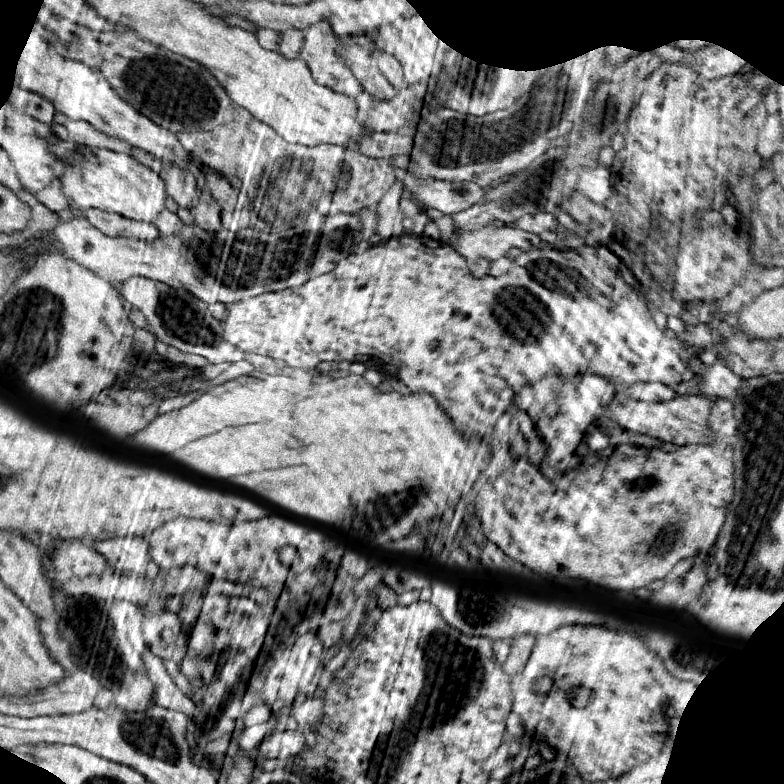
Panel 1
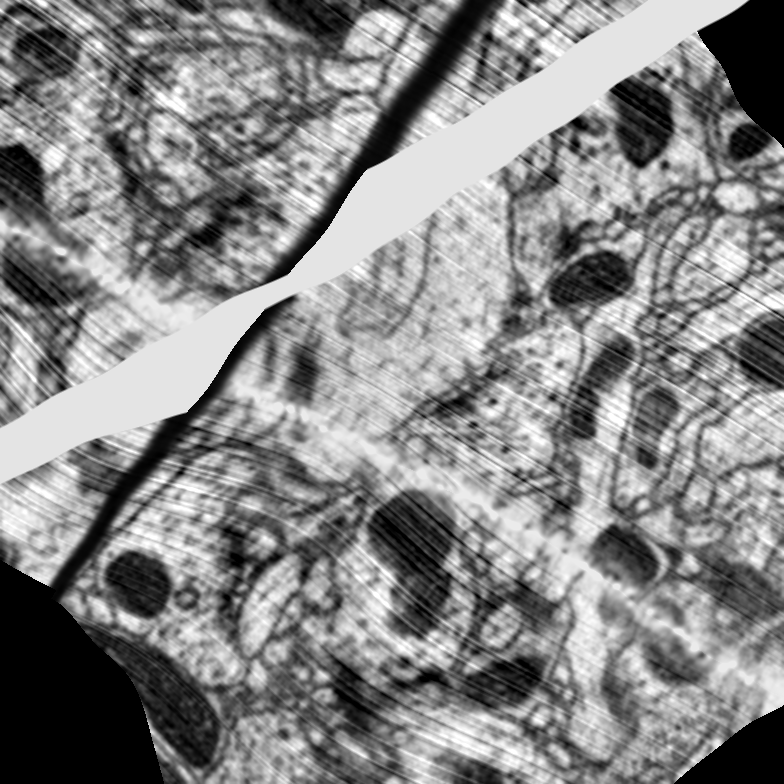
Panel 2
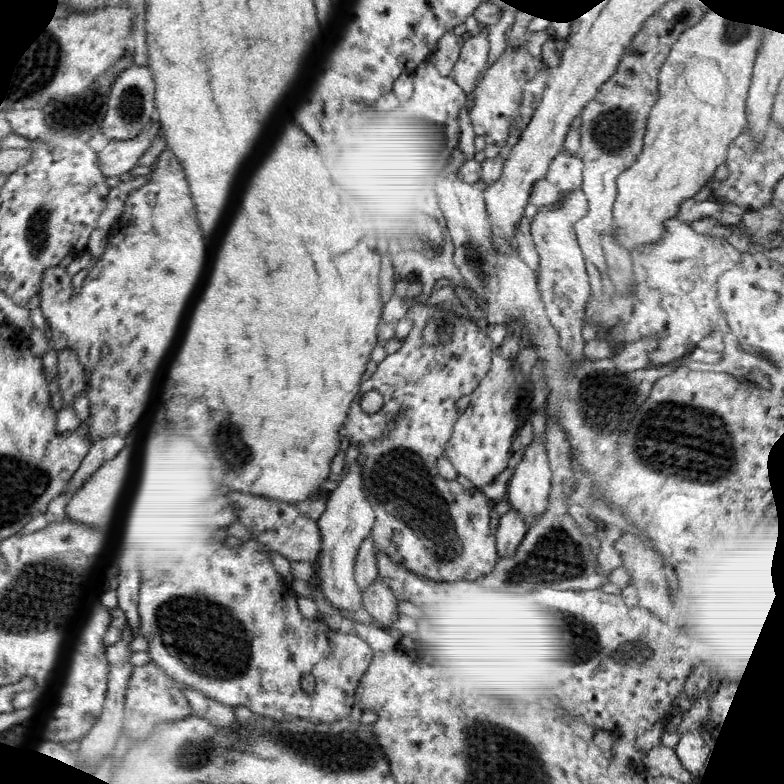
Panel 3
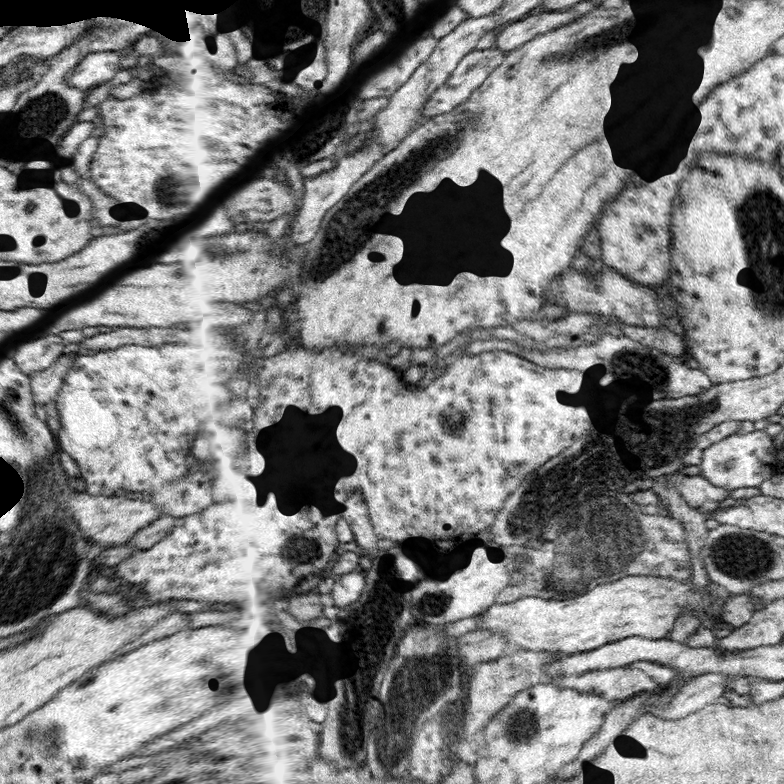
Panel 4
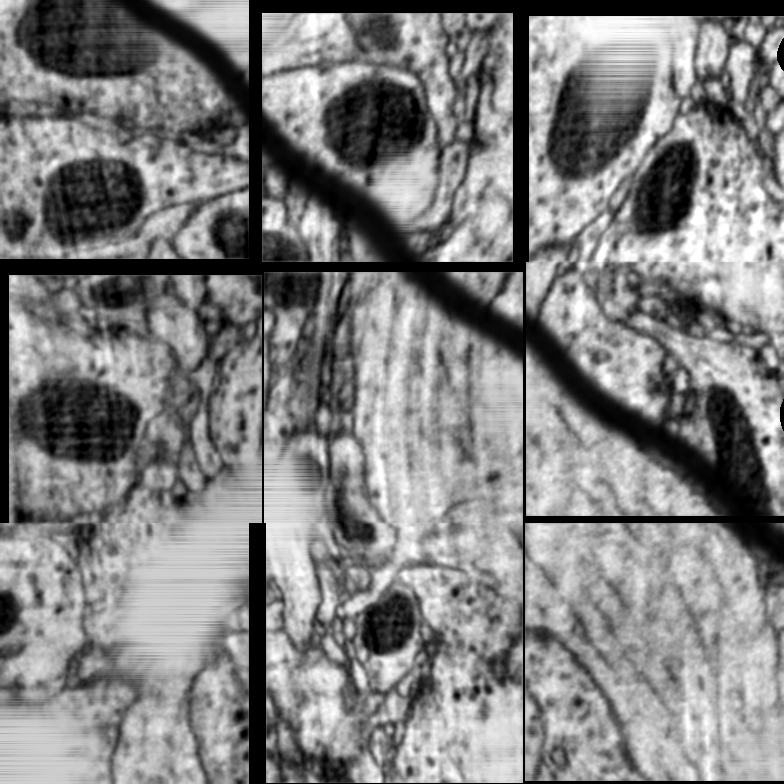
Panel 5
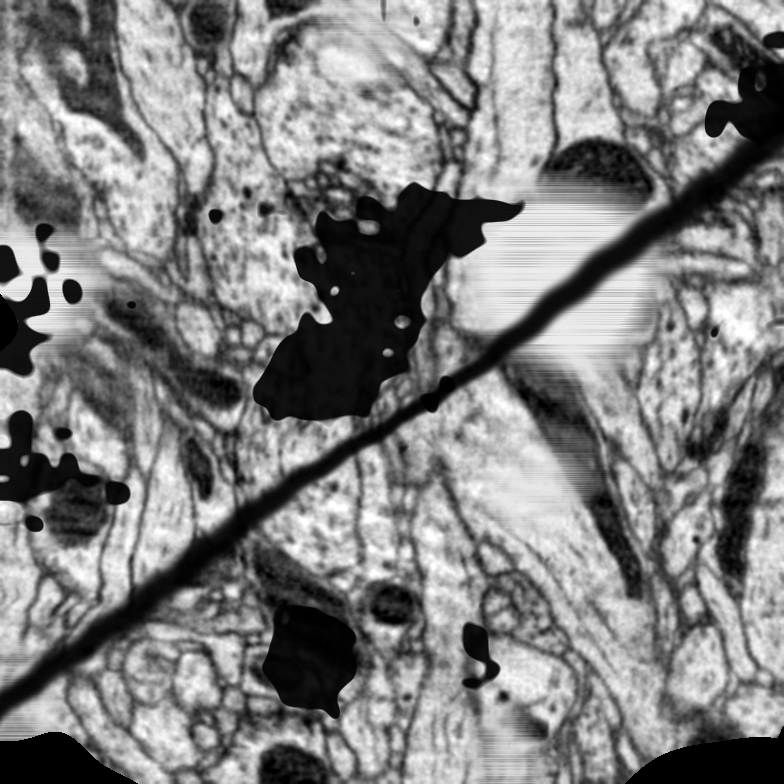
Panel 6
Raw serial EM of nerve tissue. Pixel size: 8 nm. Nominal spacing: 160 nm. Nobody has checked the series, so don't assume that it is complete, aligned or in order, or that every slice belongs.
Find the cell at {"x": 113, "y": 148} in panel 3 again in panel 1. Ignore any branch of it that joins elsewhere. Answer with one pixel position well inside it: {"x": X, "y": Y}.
{"x": 130, "y": 557}

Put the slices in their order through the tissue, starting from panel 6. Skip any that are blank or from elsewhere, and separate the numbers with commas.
6, 4, 1, 2, 3, 5

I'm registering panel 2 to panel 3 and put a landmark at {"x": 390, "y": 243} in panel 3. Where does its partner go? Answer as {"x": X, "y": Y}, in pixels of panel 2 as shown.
{"x": 521, "y": 333}

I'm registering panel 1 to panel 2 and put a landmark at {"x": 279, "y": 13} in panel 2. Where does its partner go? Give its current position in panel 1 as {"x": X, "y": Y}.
{"x": 116, "y": 662}

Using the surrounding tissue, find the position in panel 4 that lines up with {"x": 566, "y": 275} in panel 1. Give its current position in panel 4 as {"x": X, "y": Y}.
{"x": 290, "y": 552}

